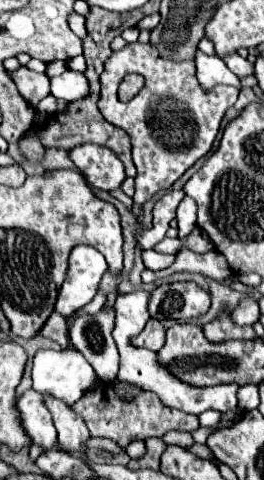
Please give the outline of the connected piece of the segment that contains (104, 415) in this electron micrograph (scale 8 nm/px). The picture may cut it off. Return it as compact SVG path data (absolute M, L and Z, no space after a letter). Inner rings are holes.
M94 388L92 392L86 392L74 406L78 416L84 418L90 436L102 436L102 438L112 438L120 446L128 446L132 440L146 440L150 436L164 436L168 430L186 430L192 432L193 439L196 443L204 444L211 434L207 427L199 427L198 416L190 416L180 410L172 410L168 406L162 406L160 398L156 394L138 394L132 404L118 400L116 392L112 388Z

